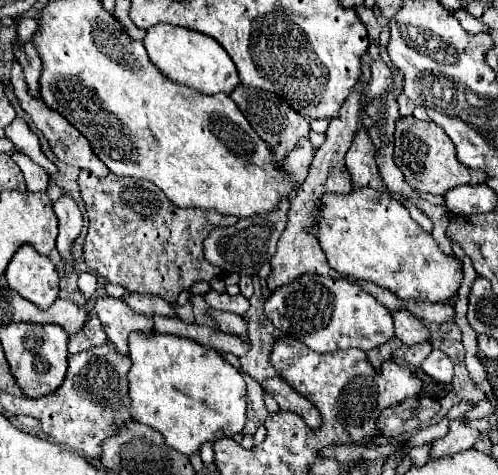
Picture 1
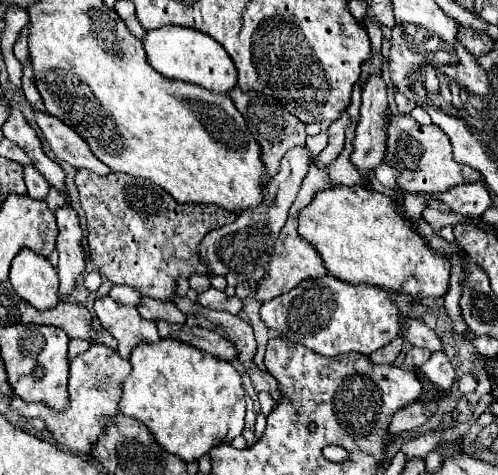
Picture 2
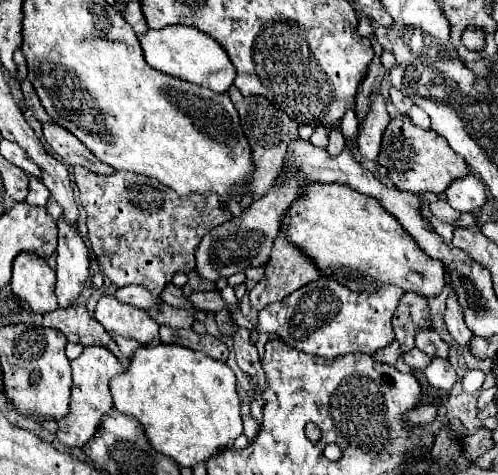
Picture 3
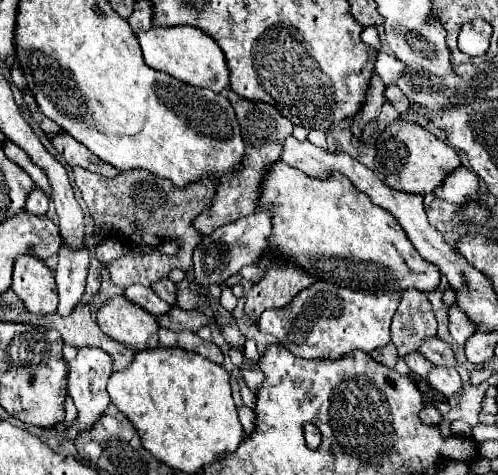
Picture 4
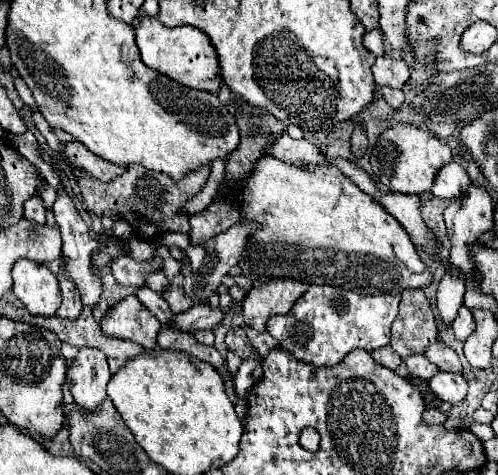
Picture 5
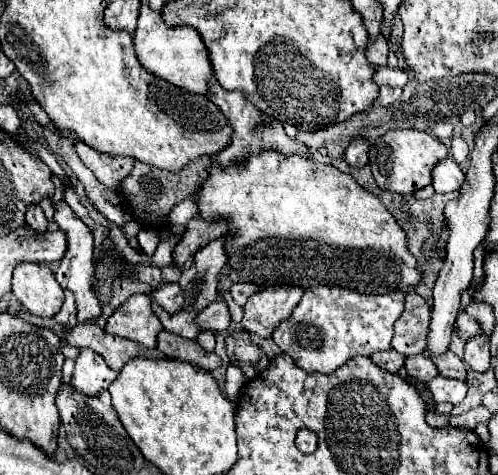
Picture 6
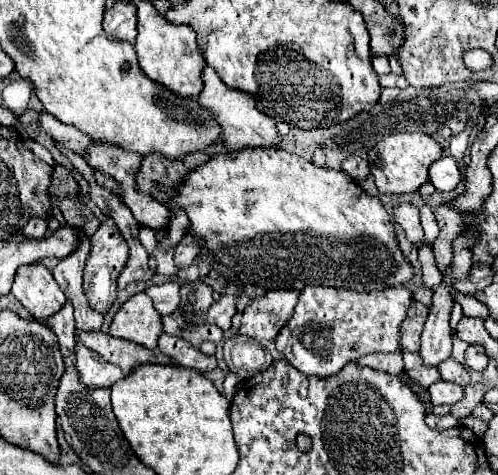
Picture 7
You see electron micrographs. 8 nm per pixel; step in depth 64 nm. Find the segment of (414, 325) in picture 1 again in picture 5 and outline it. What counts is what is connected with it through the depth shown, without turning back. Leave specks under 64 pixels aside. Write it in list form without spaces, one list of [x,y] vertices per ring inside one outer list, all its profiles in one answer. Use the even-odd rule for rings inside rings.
[[[440,340],[430,344],[424,350],[424,356],[444,372],[462,372],[462,364],[458,360],[458,354],[452,348],[448,348],[444,342],[440,342]]]

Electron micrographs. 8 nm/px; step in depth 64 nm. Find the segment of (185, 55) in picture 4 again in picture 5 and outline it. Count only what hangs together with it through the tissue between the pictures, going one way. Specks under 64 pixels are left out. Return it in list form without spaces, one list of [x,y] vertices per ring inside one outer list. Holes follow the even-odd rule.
[[[142,18],[142,24],[134,30],[136,34],[136,44],[142,54],[142,62],[160,72],[170,76],[172,80],[196,88],[196,90],[206,90],[206,92],[220,92],[224,80],[220,76],[220,62],[216,56],[216,48],[212,48],[212,42],[204,36],[194,26],[174,26],[168,28],[160,24],[156,18]]]

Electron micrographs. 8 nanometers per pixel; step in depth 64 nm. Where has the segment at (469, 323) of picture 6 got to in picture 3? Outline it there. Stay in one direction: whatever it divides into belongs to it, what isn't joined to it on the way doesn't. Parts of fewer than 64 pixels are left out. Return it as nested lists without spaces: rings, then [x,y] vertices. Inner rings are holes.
[[[448,277],[447,281],[450,285],[450,294],[448,294],[448,300],[446,300],[446,314],[444,314],[444,320],[446,320],[446,326],[450,330],[450,334],[454,336],[454,340],[460,344],[460,346],[466,346],[472,338],[472,332],[470,328],[464,324],[464,318],[462,318],[462,308],[456,300],[456,294],[452,292],[451,279]]]

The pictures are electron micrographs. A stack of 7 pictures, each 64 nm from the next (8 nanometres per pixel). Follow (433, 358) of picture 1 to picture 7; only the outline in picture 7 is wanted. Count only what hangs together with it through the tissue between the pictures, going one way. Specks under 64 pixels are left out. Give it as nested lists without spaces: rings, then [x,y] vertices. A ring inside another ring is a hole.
[[[438,380],[436,384],[432,384],[428,388],[430,392],[430,400],[432,404],[456,404],[462,396],[464,396],[464,388],[460,384],[452,384],[452,382],[444,382],[444,380]]]

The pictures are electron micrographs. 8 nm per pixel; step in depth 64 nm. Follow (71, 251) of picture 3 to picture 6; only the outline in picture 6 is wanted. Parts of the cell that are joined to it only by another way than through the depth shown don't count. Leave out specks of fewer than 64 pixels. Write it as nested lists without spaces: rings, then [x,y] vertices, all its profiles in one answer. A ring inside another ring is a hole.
[[[64,290],[64,294],[66,294],[66,300],[62,304],[62,310],[54,316],[54,320],[64,324],[64,326],[76,326],[78,324],[78,320],[76,320],[76,304],[74,304],[76,300],[74,300],[72,292],[68,292],[68,290]]]

